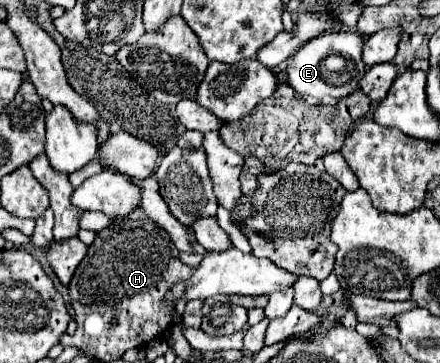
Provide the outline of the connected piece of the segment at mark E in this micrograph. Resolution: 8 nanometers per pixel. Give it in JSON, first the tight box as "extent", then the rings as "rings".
{"extent":[286,33,364,105],"rings":[[[328,33],[322,37],[312,39],[304,47],[300,47],[286,63],[288,71],[288,85],[308,103],[320,105],[326,99],[342,99],[356,91],[362,75],[364,75],[364,61],[362,61],[362,35],[358,33]]]}

